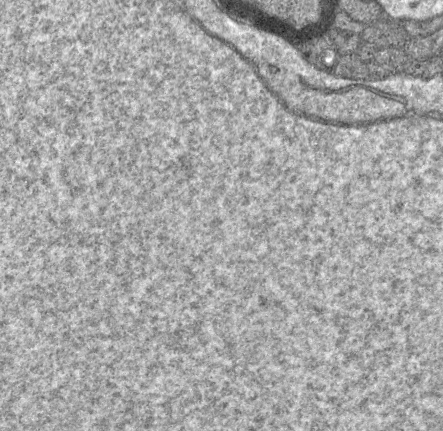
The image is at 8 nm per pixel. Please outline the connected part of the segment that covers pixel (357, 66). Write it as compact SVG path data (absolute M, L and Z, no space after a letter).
M355 53L341 54L335 69L330 72L339 77L352 79L382 79L393 73L392 69L374 61L362 61Z

